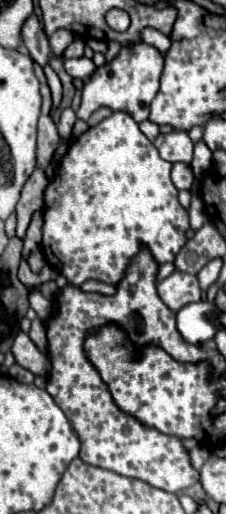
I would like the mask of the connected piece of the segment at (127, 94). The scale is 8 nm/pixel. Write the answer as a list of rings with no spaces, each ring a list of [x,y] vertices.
[[[143,42],[123,46],[119,56],[111,64],[97,68],[91,76],[91,82],[83,86],[83,100],[81,100],[81,108],[77,110],[77,118],[87,120],[93,114],[93,110],[107,106],[111,110],[129,112],[137,122],[147,120],[149,104],[159,90],[161,72],[163,72],[163,56],[159,54],[159,50]]]

